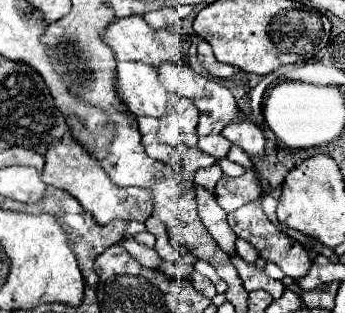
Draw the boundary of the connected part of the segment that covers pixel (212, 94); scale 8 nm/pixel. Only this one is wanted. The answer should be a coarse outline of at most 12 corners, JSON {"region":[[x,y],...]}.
{"region":[[171,62],[161,82],[201,112],[197,134],[221,134],[241,118],[225,86]]}

